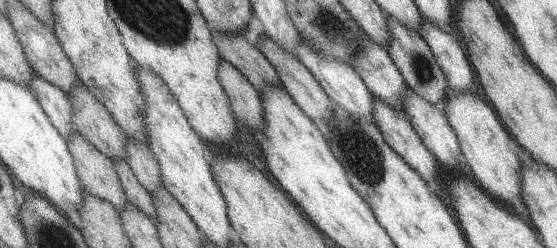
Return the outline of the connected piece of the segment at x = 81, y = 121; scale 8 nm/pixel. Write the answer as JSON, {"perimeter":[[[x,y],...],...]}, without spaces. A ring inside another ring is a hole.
{"perimeter":[[[83,83],[76,84],[66,96],[70,101],[73,129],[113,161],[124,159],[125,137],[107,108]]]}

